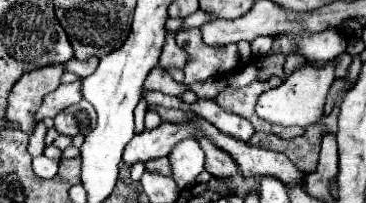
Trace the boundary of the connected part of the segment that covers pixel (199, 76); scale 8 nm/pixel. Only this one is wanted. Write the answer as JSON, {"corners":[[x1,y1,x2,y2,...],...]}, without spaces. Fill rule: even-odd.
{"corners":[[189,28,177,34,177,44,189,52,189,62,185,64,185,86,201,82,213,76,231,74,241,66,237,46,205,46,198,28]]}

